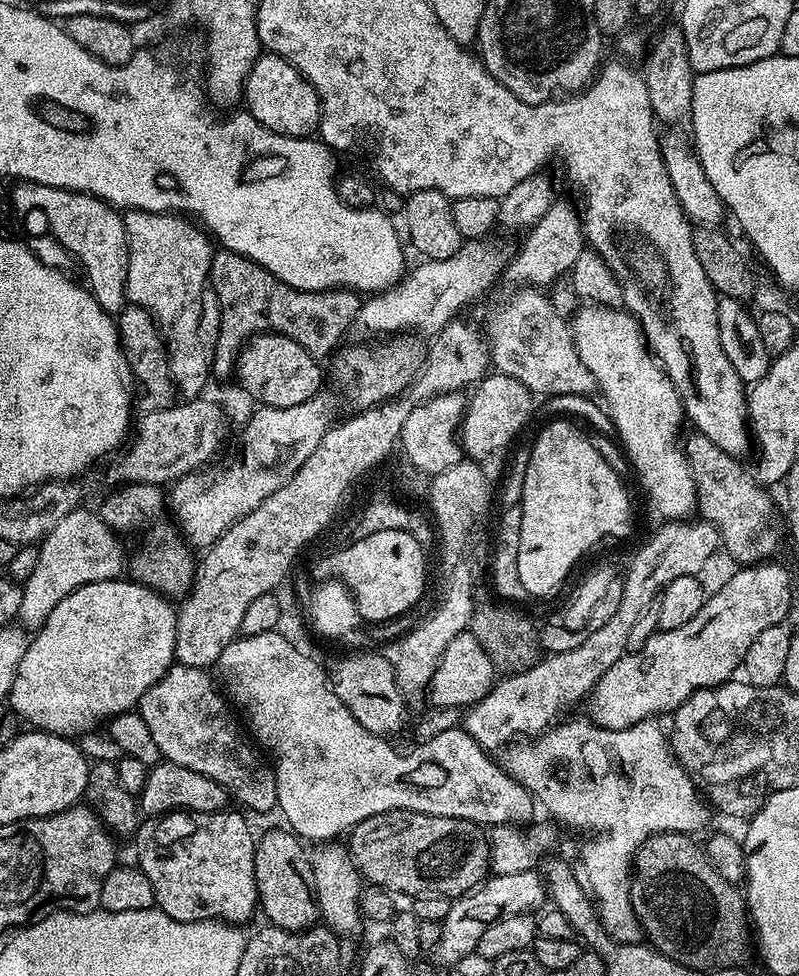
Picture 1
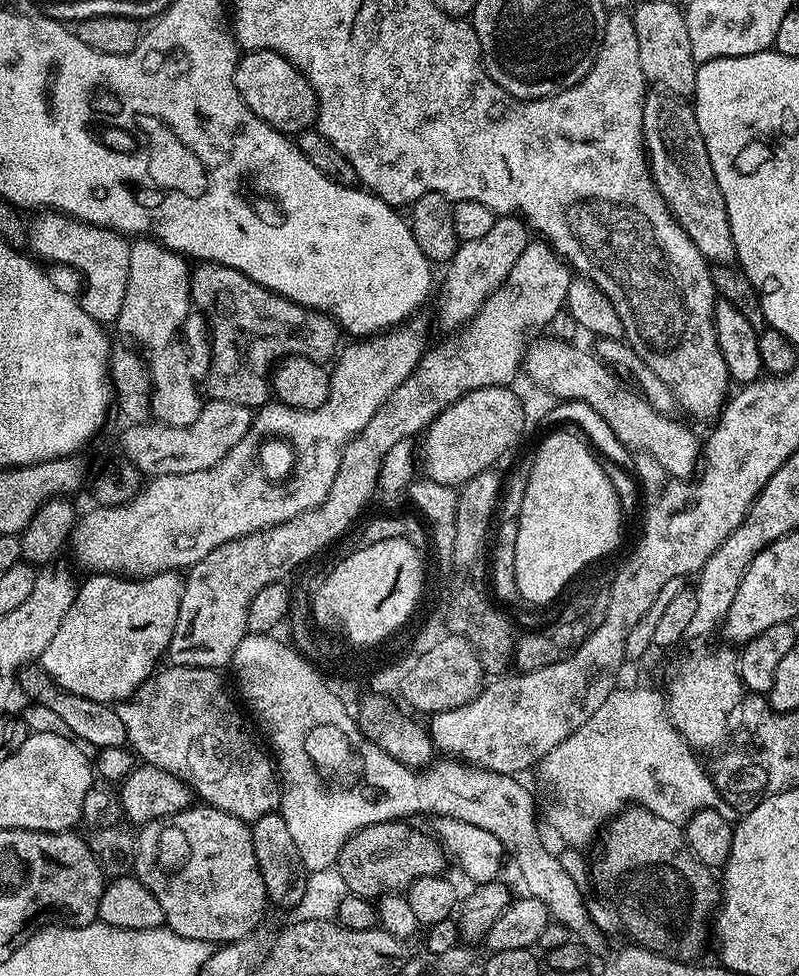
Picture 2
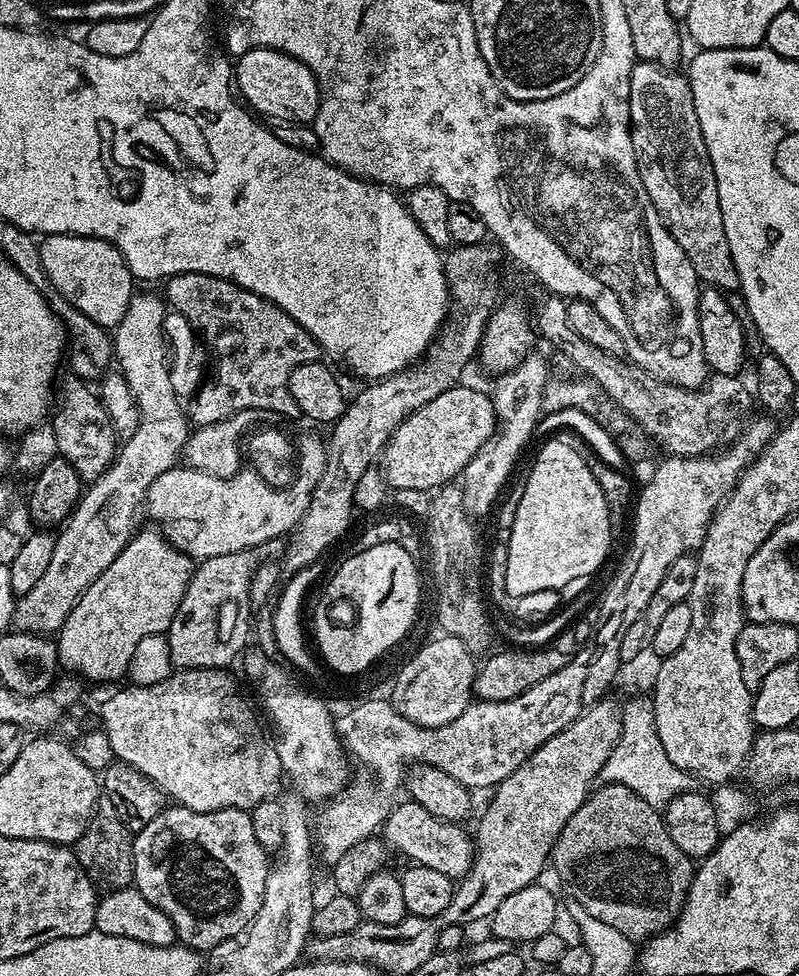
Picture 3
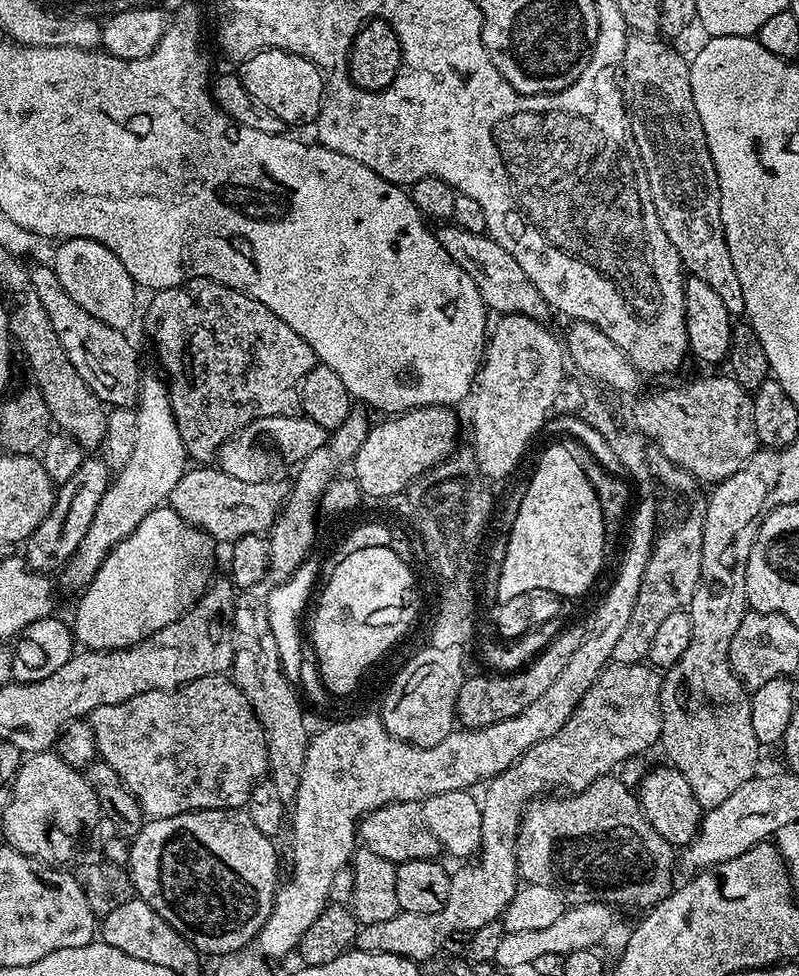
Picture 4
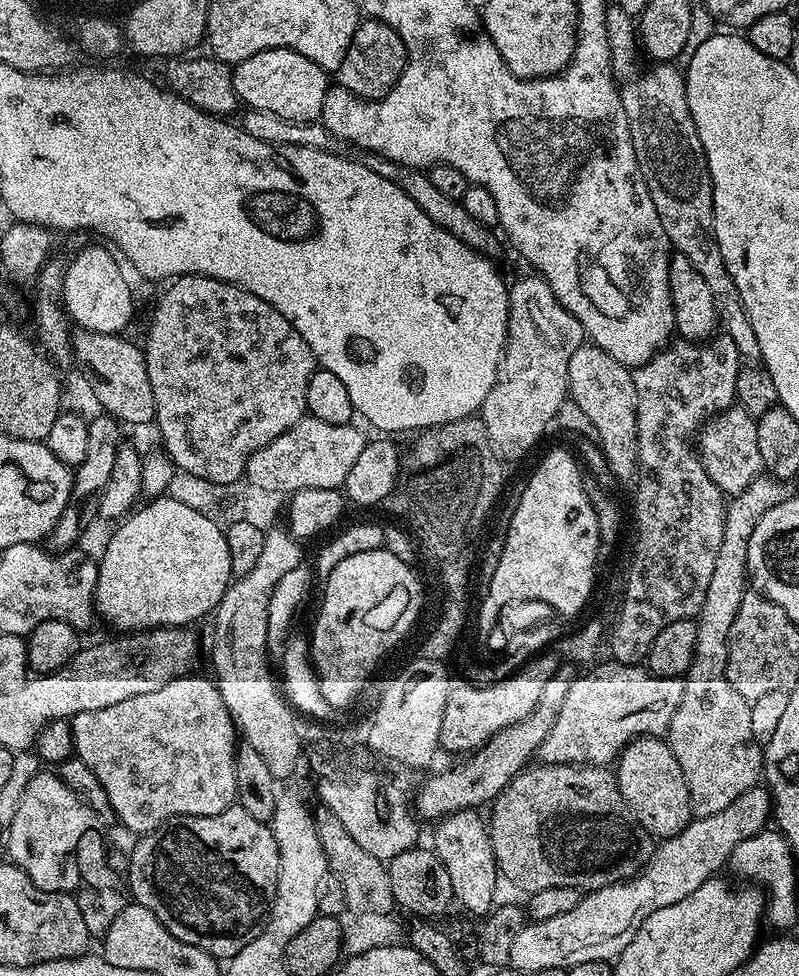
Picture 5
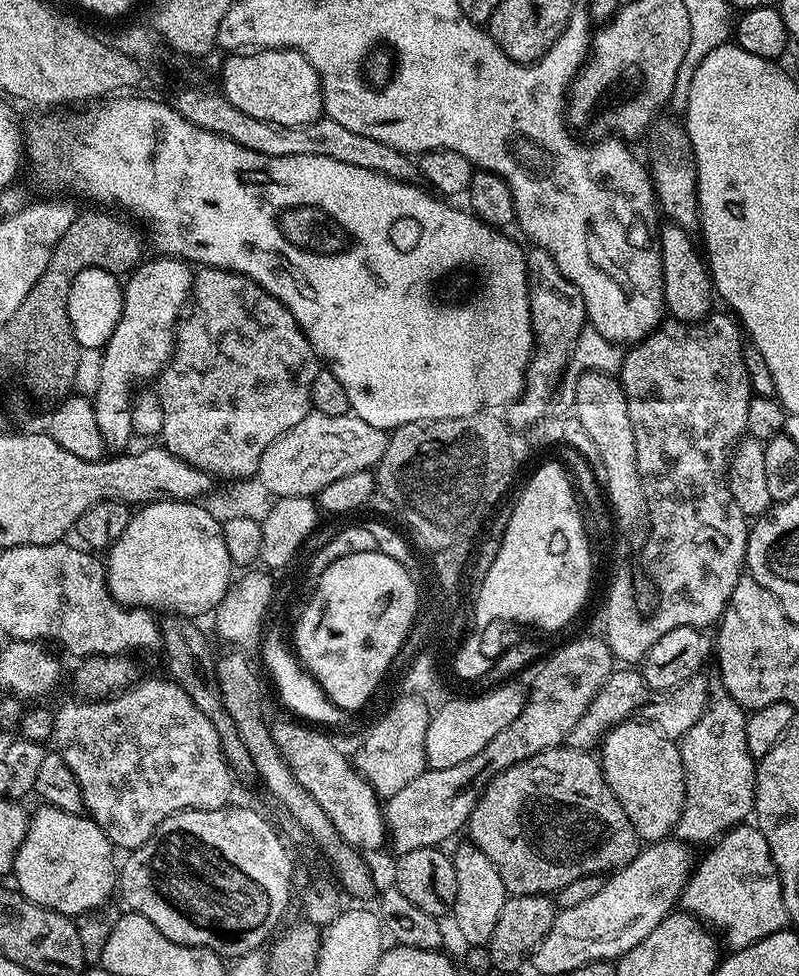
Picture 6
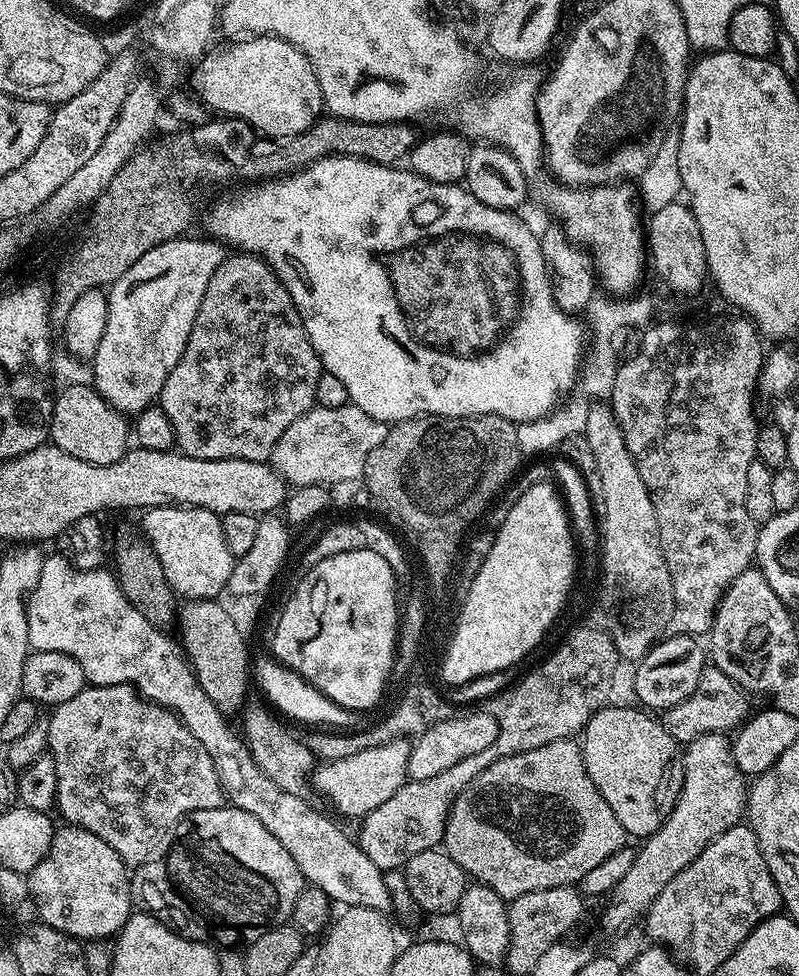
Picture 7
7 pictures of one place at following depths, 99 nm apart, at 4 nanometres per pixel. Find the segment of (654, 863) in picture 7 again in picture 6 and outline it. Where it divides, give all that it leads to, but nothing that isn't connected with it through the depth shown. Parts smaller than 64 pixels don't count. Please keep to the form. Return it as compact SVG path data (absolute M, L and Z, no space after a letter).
M720 694L720 697L709 699L708 708L702 714L702 718L698 722L694 722L694 726L690 726L690 730L686 730L686 734L681 736L678 743L680 746L680 753L682 754L682 766L684 767L684 809L680 815L680 821L676 823L676 830L674 833L675 839L678 841L687 842L689 845L697 846L703 840L707 842L715 841L717 838L724 835L729 828L735 828L737 824L747 821L753 815L754 805L756 802L756 765L757 761L752 759L750 750L746 746L746 722L748 716L745 709L740 707L738 702L734 702L726 694Z

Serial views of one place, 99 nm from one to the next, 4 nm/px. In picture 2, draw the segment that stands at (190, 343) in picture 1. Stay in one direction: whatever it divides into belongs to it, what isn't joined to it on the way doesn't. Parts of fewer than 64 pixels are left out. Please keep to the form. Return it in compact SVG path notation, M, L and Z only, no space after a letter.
M136 238L131 241L130 250L130 278L126 282L126 298L122 302L122 310L118 314L115 327L138 349L148 366L148 377L152 383L152 409L151 415L159 423L169 424L171 428L190 426L194 418L198 418L202 407L202 400L196 397L198 384L192 381L188 373L188 356L184 353L184 344L180 341L180 327L188 316L188 311L193 311L194 305L190 294L190 264L185 257L151 238Z

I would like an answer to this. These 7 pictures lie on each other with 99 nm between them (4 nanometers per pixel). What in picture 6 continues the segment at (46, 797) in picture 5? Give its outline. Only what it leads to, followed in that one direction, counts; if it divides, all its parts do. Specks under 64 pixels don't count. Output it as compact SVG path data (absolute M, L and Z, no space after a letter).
M47 806L37 807L37 812L33 811L28 817L28 829L26 830L26 838L22 842L22 846L18 848L18 854L14 858L14 866L12 867L11 875L16 876L16 884L14 884L15 891L19 892L21 896L26 897L30 902L34 902L43 908L54 910L63 916L71 916L73 918L78 916L86 916L95 913L104 903L107 902L118 888L118 864L112 861L112 852L114 853L114 845L108 841L108 835L102 831L97 824L87 815L77 814L74 812L67 812L58 808L50 808Z

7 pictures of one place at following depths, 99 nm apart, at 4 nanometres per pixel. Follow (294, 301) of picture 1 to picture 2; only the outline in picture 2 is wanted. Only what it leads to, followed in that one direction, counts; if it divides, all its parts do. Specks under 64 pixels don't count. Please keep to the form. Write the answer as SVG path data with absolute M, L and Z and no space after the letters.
M200 262L191 269L190 275L190 294L195 311L204 312L208 328L212 331L212 357L208 360L208 377L204 384L202 380L203 391L204 388L208 391L208 400L238 402L253 410L261 408L270 400L270 373L274 365L285 356L301 356L310 358L317 364L327 365L337 355L341 347L342 329L326 313L290 302L230 266Z

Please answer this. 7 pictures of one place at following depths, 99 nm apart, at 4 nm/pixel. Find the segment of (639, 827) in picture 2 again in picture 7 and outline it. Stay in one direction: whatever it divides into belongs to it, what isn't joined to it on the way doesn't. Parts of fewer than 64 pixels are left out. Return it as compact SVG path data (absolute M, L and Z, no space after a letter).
M571 739L546 742L546 746L538 746L536 750L526 750L522 754L514 754L510 758L502 758L498 762L494 762L494 766L482 770L482 774L478 774L478 778L474 778L474 782L470 782L470 786L466 786L466 790L462 790L462 794L458 794L458 798L453 802L444 827L442 848L450 858L454 858L454 862L458 862L458 866L462 866L462 870L473 881L490 886L503 900L511 902L520 895L530 894L531 891L579 885L580 880L586 878L587 872L594 870L594 866L606 862L606 858L610 858L610 854L625 847L625 844L626 833L622 822L618 822L618 818L614 818L614 810L610 810L610 806L606 806L606 798L602 798L602 794L598 794L598 786L594 786L594 782L590 780L590 774L586 772L584 765L583 747L575 739Z

